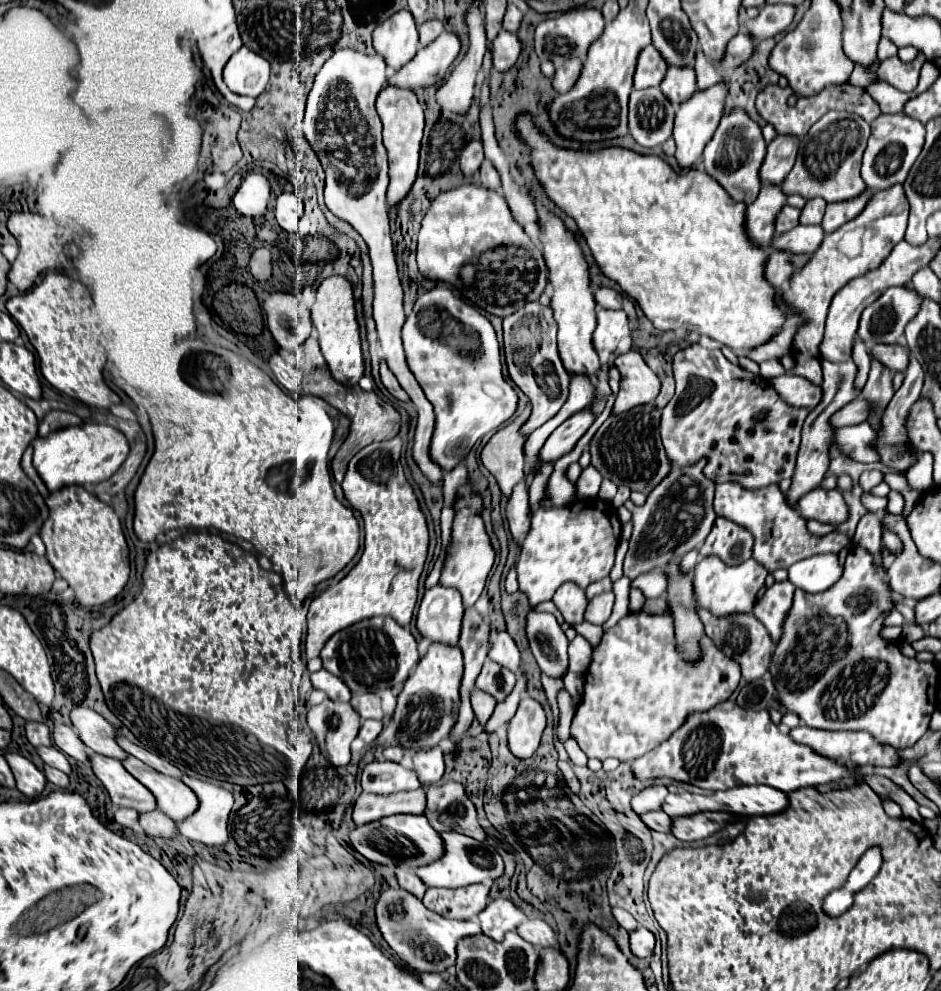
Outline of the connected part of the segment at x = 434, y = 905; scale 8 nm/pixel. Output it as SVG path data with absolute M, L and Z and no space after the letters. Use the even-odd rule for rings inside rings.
M469 885L461 889L427 889L423 903L427 909L447 919L473 919L487 905L489 887Z

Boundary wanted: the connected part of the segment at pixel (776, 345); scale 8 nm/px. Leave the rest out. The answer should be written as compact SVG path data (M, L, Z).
M791 311L787 323L783 325L783 329L781 329L769 343L765 343L765 345L749 351L747 357L753 359L753 361L757 361L757 363L763 363L763 361L767 361L767 359L781 357L781 355L789 353L791 343L793 343L793 337L795 337L795 329L801 327L799 323L801 323L801 319L799 319L797 311Z

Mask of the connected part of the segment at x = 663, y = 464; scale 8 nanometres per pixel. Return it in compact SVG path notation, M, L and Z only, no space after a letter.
M651 407L651 411L641 409L611 415L589 443L591 465L615 485L627 485L631 491L649 495L649 491L653 491L653 487L671 471L671 461L667 459L659 437L659 419L661 411L657 407Z

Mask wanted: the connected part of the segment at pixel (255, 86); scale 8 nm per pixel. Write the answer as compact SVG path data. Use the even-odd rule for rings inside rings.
M241 47L227 61L223 69L223 81L237 95L257 97L265 91L269 81L269 63L251 49Z

